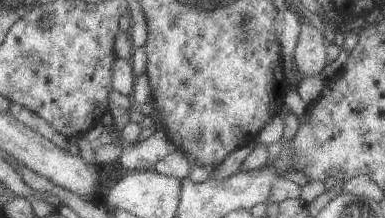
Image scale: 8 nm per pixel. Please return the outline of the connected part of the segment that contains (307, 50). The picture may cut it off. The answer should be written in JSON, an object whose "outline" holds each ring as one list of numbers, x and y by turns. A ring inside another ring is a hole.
{"outline":[[304,19,300,23,298,42,294,47,294,71,299,77,318,75,326,62,326,44,323,32]]}

